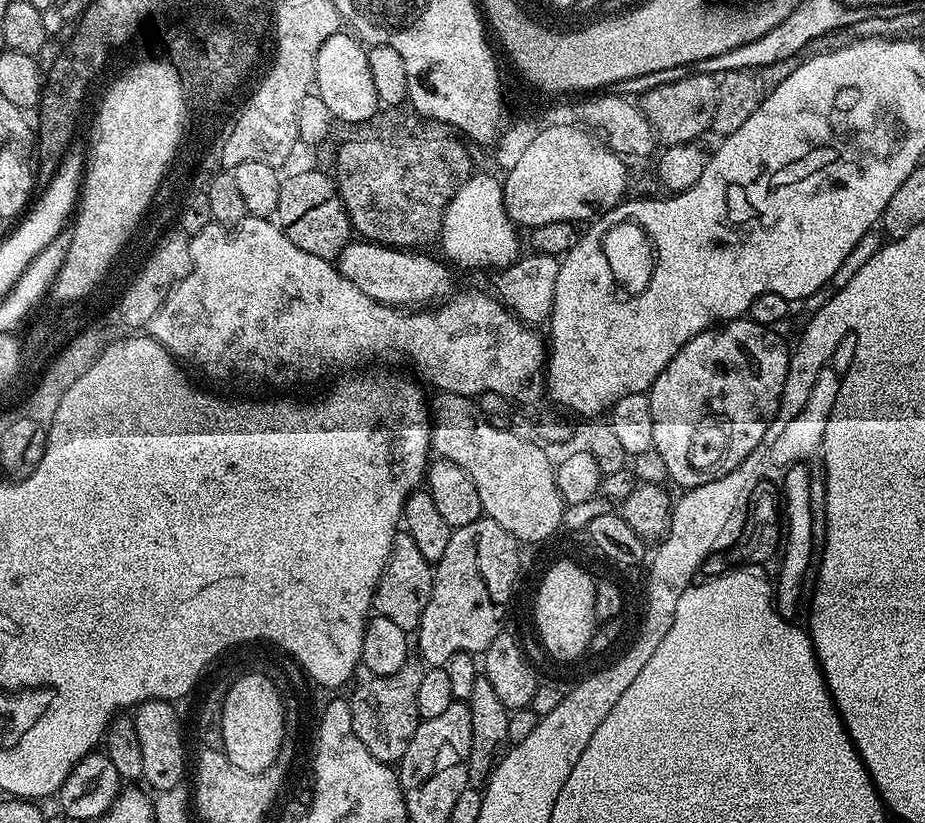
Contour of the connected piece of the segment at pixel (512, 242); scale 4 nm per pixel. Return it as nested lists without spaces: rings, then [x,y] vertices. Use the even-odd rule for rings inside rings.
[[[475,173],[452,196],[443,216],[440,243],[443,255],[458,264],[490,264],[505,268],[520,256],[516,226],[505,210],[503,183],[488,174]]]

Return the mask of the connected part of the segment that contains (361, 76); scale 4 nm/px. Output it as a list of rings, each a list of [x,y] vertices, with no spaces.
[[[341,30],[335,32],[322,44],[316,59],[315,91],[330,106],[330,114],[337,121],[344,124],[366,122],[376,115],[378,105],[374,78],[370,76],[370,62],[368,61],[368,48],[355,35]]]

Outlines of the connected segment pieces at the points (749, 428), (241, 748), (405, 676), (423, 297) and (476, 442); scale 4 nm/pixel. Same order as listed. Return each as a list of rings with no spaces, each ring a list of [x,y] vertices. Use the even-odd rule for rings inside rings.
[[[747,318],[729,320],[719,326],[710,327],[705,332],[698,333],[694,338],[690,338],[690,342],[686,342],[682,346],[682,350],[678,350],[678,354],[674,354],[674,358],[666,366],[666,370],[662,370],[662,374],[658,374],[658,378],[652,383],[652,387],[647,393],[650,402],[650,414],[654,418],[652,447],[656,449],[658,454],[662,454],[662,462],[666,462],[668,480],[671,483],[681,484],[681,489],[687,490],[702,486],[706,482],[714,482],[718,478],[730,474],[751,452],[757,451],[761,447],[759,444],[765,443],[764,435],[770,426],[770,422],[774,422],[782,398],[782,386],[786,382],[786,370],[788,369],[790,355],[789,345],[786,346],[780,341],[778,333],[779,331],[764,328],[761,324],[755,324]]]
[[[248,676],[240,684],[232,687],[232,696],[228,696],[224,707],[224,737],[226,752],[230,762],[240,764],[242,770],[263,770],[272,756],[276,756],[276,747],[280,745],[280,700],[272,692],[272,684],[260,676]]]
[[[409,662],[402,666],[402,670],[389,676],[368,678],[368,681],[350,696],[354,734],[358,742],[362,742],[362,746],[366,746],[366,750],[370,750],[370,754],[374,754],[374,758],[384,764],[395,765],[401,760],[414,738],[416,728],[421,722],[416,701],[418,685],[422,683],[425,671],[423,663]]]
[[[349,242],[340,249],[338,267],[343,276],[350,278],[350,282],[354,282],[358,290],[362,290],[362,294],[374,298],[379,304],[408,306],[404,304],[433,303],[432,305],[435,305],[453,295],[454,287],[452,288],[450,270],[452,268],[443,259],[440,261],[432,256],[416,256],[420,254],[412,250],[390,248],[383,244],[359,243]]]
[[[440,392],[436,397],[431,397],[430,400],[430,423],[432,426],[432,452],[437,457],[454,462],[458,466],[462,466],[462,470],[466,470],[466,474],[470,474],[470,482],[474,482],[474,490],[478,490],[478,498],[484,507],[484,516],[489,520],[498,522],[498,526],[502,526],[502,530],[506,530],[512,536],[515,536],[517,541],[525,542],[529,540],[530,543],[536,544],[539,540],[548,540],[556,531],[561,531],[561,524],[563,522],[564,509],[566,507],[562,494],[558,490],[558,482],[556,481],[556,469],[553,461],[548,461],[548,456],[542,449],[536,445],[532,440],[522,441],[516,435],[510,434],[507,428],[496,429],[494,426],[483,418],[477,405],[473,403],[467,396],[459,396],[453,392]]]

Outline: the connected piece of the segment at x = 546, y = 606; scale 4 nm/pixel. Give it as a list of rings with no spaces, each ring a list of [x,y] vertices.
[[[560,560],[544,572],[536,588],[536,605],[532,616],[536,619],[536,632],[544,648],[556,660],[576,660],[589,651],[591,636],[598,621],[595,614],[595,588],[597,581],[584,568],[572,560]]]

